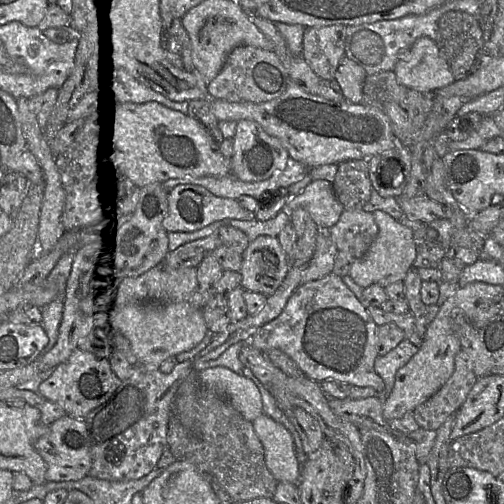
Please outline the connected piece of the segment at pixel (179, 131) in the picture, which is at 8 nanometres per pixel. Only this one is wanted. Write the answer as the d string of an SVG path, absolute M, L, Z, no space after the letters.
M158 102L129 104L102 132L101 163L116 170L139 188L184 177L221 177L231 174L231 161L224 157L205 129L190 116Z

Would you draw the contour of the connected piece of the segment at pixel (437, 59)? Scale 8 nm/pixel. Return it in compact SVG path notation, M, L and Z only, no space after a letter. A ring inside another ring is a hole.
M427 36L418 38L409 55L397 62L394 73L406 87L433 93L456 81L436 42Z

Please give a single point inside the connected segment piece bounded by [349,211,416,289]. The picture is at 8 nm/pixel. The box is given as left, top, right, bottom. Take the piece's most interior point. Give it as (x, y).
(393, 252)

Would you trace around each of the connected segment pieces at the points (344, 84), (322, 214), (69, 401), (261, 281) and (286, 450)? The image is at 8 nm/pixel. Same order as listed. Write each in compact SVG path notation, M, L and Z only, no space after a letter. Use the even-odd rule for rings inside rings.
M344 55L335 72L334 80L339 84L345 100L358 104L363 100L363 86L366 77L366 71Z
M324 179L313 180L283 210L297 208L305 209L319 226L328 229L338 222L345 209L334 192L332 182Z
M76 347L69 358L58 364L39 384L38 393L45 400L59 404L66 415L83 419L92 409L104 402L122 382L108 360L89 350Z
M258 236L249 242L242 255L240 274L242 275L241 286L244 290L257 292L271 296L283 283L290 267L289 257L282 249L278 236Z
M265 413L252 425L264 448L265 463L277 482L298 484L300 465L292 434Z

